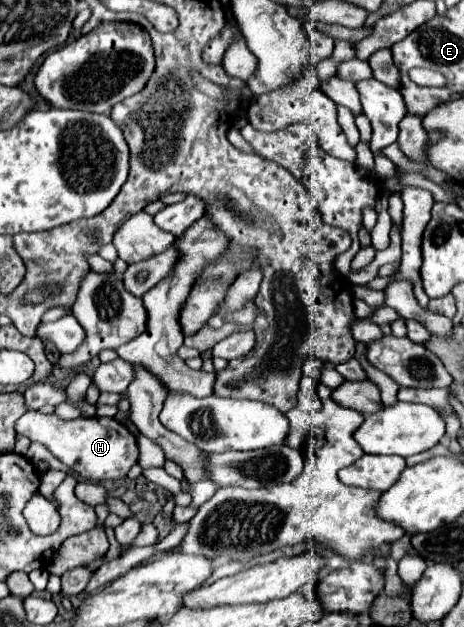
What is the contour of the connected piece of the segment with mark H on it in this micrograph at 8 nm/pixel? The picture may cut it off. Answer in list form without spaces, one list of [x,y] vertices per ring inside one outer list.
[[[28,411],[16,421],[16,433],[26,435],[30,441],[38,441],[48,447],[54,457],[72,467],[76,475],[86,481],[124,479],[130,467],[136,465],[140,457],[136,437],[120,421],[110,417],[64,421],[54,413],[42,415],[38,411]]]

